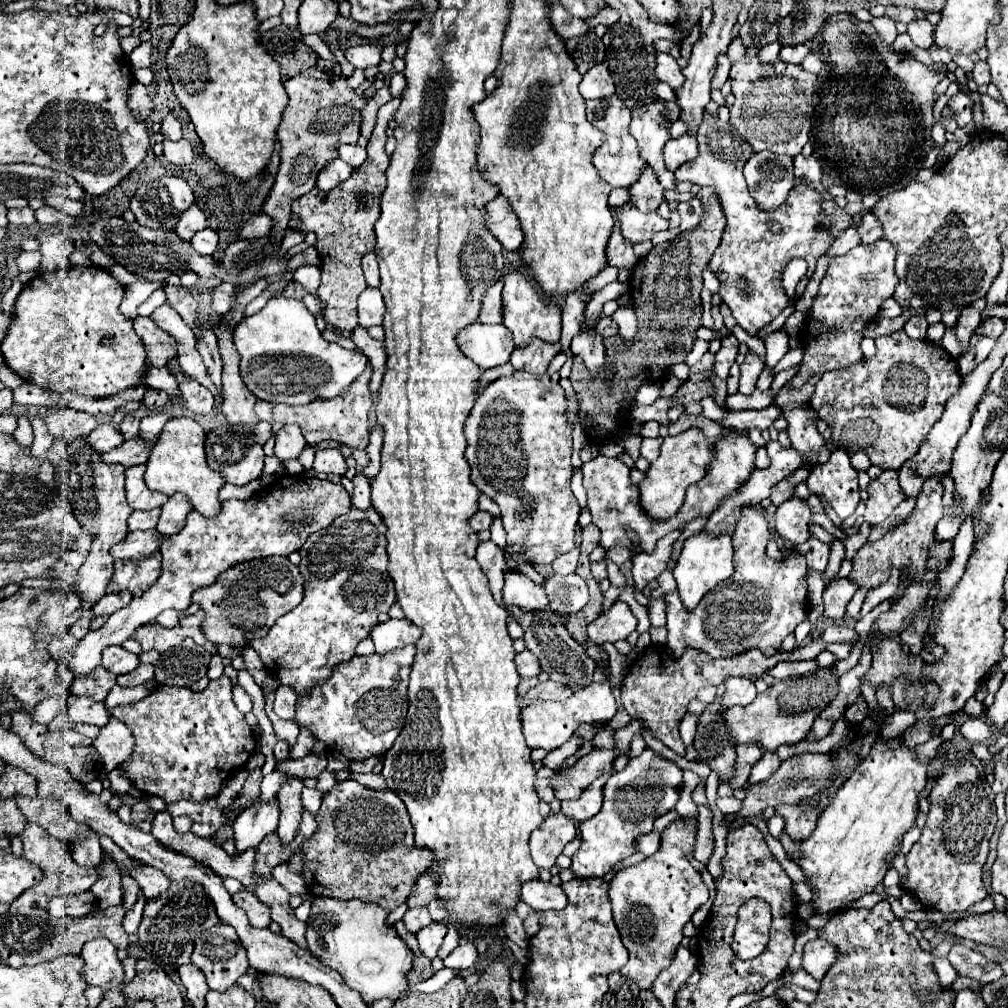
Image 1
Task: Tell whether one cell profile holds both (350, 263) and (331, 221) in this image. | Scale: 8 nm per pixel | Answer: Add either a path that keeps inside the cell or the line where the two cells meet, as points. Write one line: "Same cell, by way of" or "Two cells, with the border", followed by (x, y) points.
Same cell, by way of (338, 249), (338, 235)

